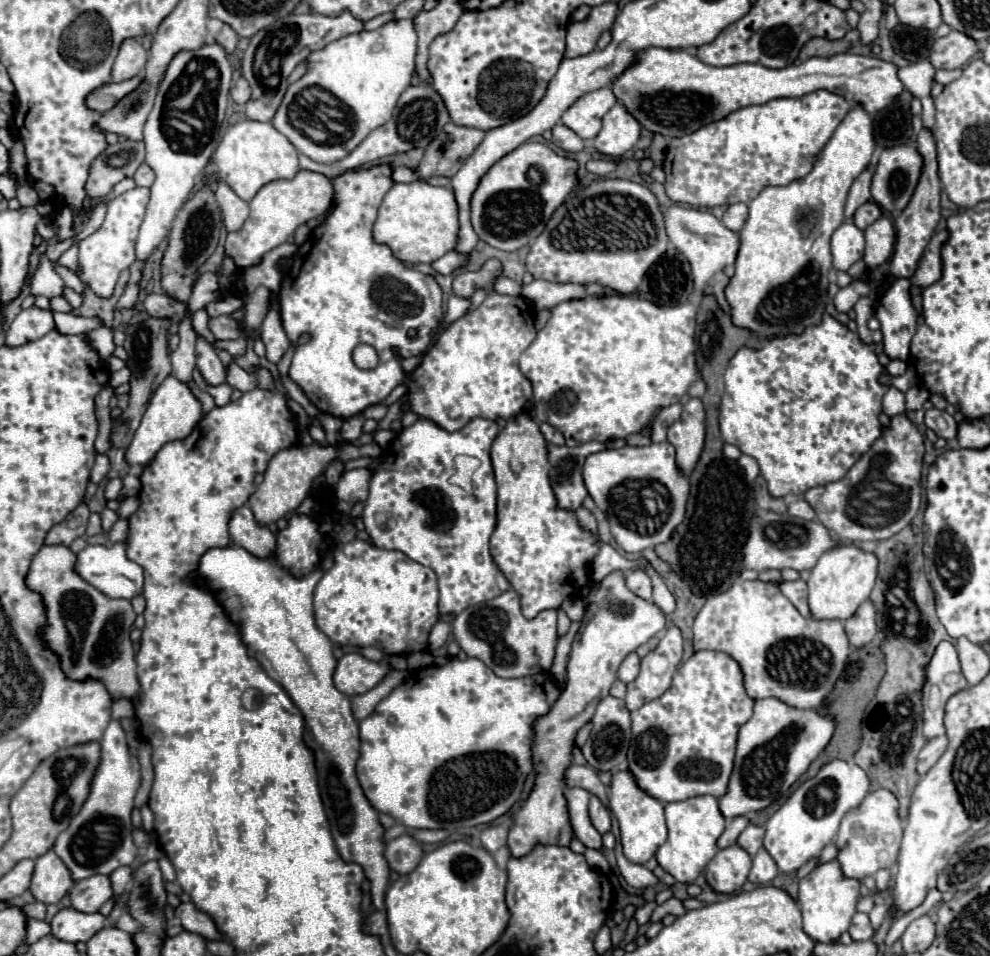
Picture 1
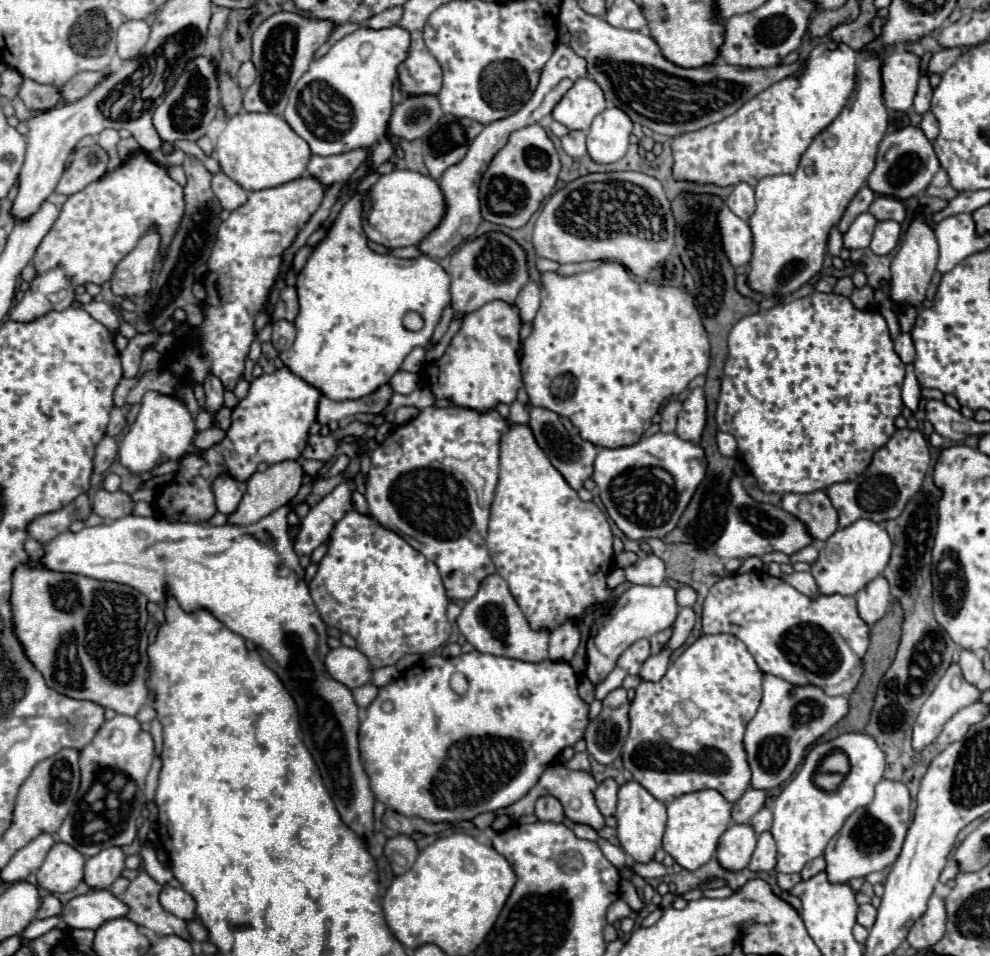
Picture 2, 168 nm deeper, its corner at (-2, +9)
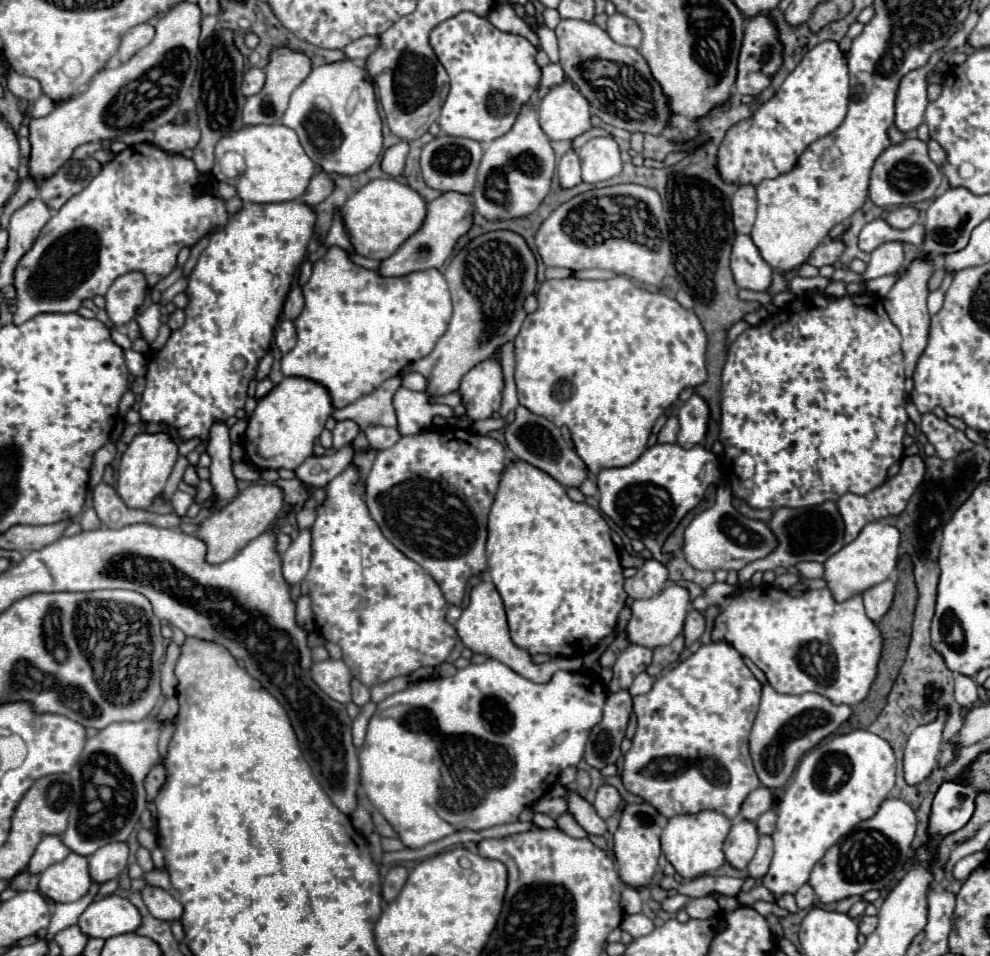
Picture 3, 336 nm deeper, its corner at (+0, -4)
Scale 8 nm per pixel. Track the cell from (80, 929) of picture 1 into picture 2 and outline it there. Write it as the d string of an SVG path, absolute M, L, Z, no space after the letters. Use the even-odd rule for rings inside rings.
M96 890L72 898L62 908L62 922L70 930L96 930L100 924L126 916L128 906L110 890Z

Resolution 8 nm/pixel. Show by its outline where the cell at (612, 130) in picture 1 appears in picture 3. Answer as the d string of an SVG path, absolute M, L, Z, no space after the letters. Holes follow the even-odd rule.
M596 137L590 139L578 151L582 163L582 181L584 183L600 183L608 181L622 171L620 149L612 137Z

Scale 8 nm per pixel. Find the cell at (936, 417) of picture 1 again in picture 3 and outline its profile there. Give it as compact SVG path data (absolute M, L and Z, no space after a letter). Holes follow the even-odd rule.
M924 413L920 427L940 459L952 459L962 449L970 449L970 445L974 445L962 431L954 429L948 421L938 419L934 413Z

